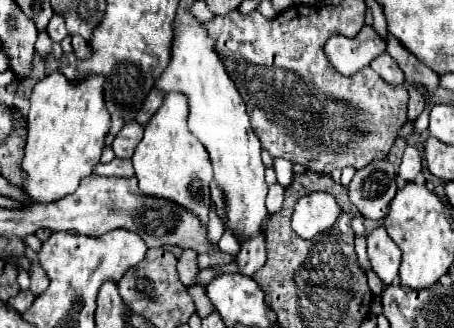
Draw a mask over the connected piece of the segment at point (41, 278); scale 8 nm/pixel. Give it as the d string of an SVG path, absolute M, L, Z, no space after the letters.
M31 265L29 275L31 275L31 291L35 295L43 293L49 287L49 277L47 277L47 273L39 265Z

